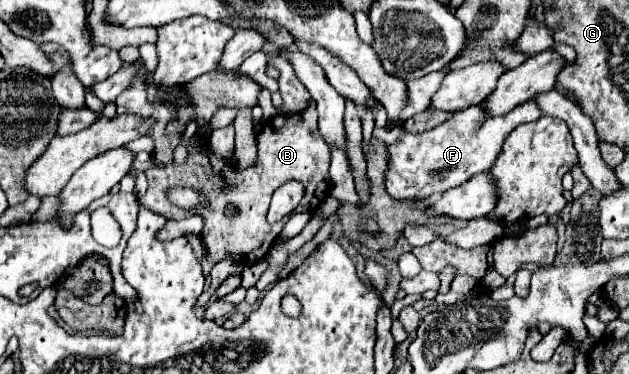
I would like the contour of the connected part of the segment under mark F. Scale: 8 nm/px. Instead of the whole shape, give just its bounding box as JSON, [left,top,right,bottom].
[387,101,541,199]

